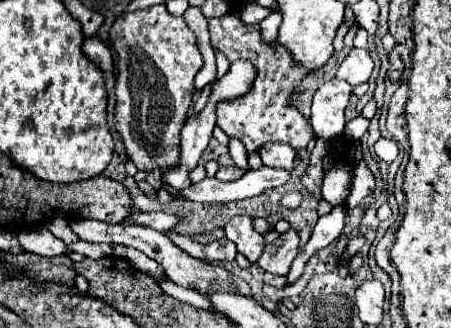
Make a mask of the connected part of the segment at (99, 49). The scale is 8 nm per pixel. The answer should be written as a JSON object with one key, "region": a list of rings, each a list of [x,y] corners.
{"region":[[[92,35],[92,37],[88,37],[88,39],[84,41],[82,53],[84,53],[92,63],[96,63],[102,71],[112,71],[112,69],[114,69],[114,65],[112,65],[112,53],[108,51],[108,47],[106,47],[96,35]]]}

